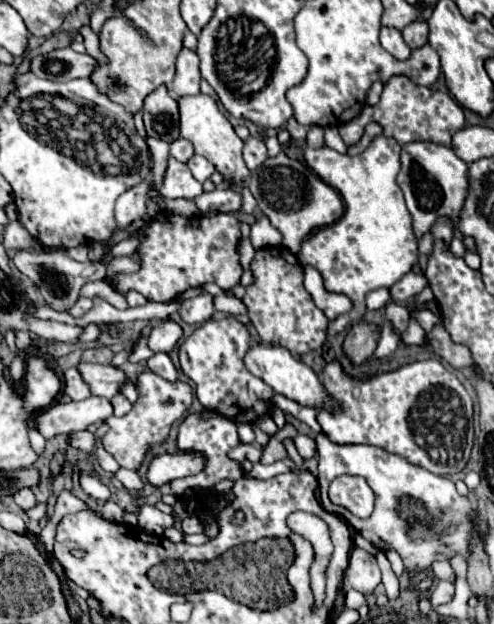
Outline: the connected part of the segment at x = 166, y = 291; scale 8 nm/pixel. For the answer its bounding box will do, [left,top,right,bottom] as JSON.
[113,213,243,303]

